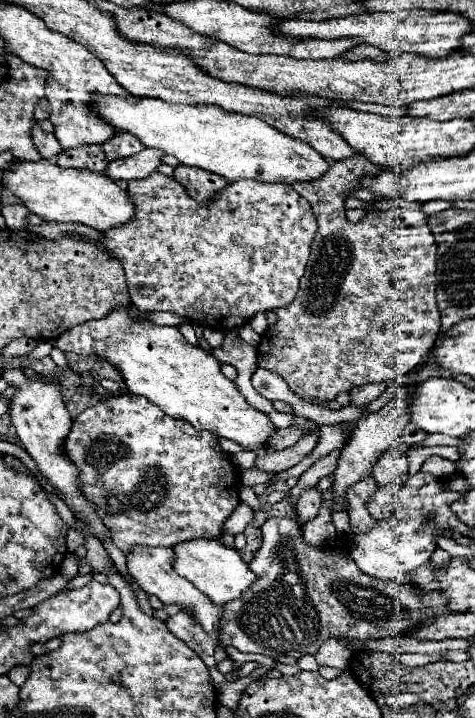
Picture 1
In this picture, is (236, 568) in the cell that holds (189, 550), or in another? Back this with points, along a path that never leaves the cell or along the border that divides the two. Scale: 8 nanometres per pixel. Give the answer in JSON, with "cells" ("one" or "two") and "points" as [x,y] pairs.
{"cells":"one","points":[[213,561]]}

